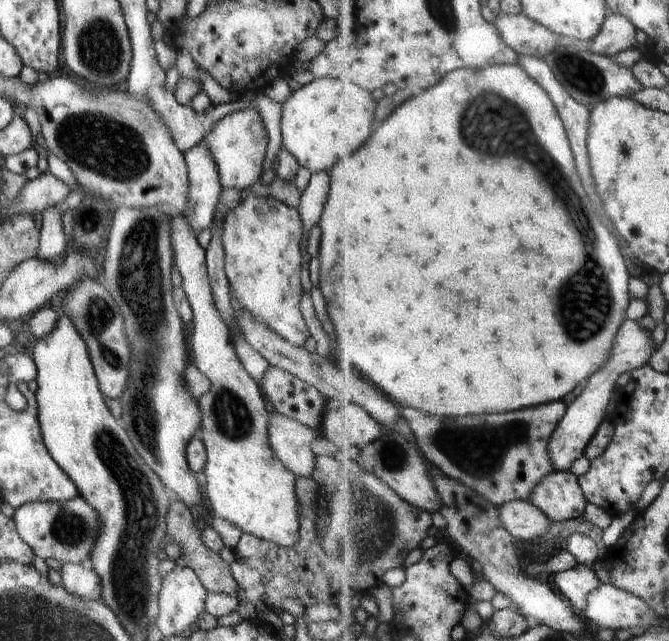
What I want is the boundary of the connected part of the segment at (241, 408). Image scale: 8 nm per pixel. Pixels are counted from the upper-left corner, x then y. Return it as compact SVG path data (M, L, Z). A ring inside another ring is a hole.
M180 213L176 216L168 215L170 218L170 240L172 240L172 252L174 252L173 266L176 266L182 276L182 290L193 310L194 330L192 330L192 343L190 344L191 361L208 380L210 390L197 398L200 408L199 439L204 443L207 454L206 464L203 472L206 476L206 491L210 508L216 516L228 520L230 524L238 526L243 533L250 533L259 539L267 540L290 548L300 540L300 522L298 522L298 496L296 496L296 476L286 470L282 460L274 454L268 442L269 413L266 410L266 402L261 394L261 388L250 378L246 368L236 354L229 337L228 328L218 310L214 308L212 292L206 270L205 250L200 247L196 235L184 216Z

